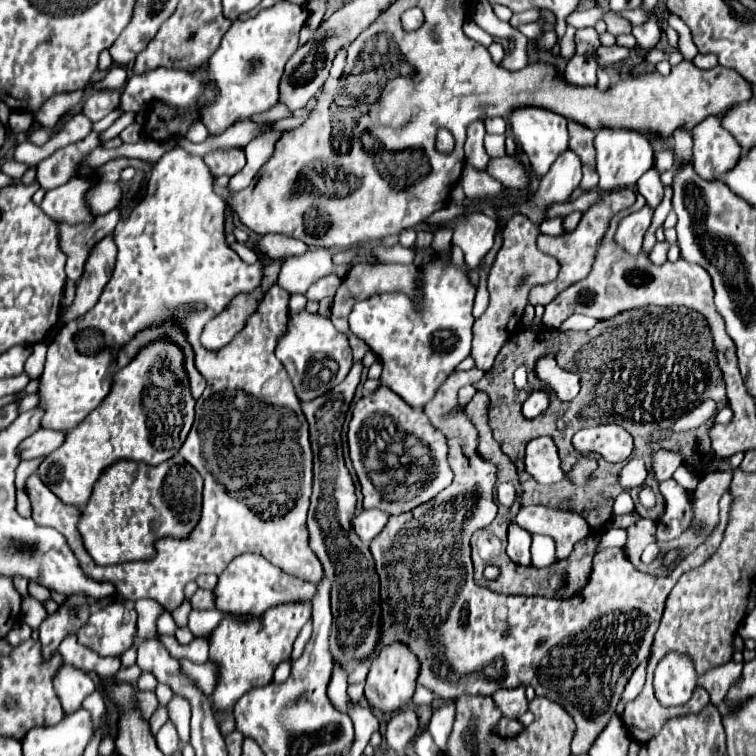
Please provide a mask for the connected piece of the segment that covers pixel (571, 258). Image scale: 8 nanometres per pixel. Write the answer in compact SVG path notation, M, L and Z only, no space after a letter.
M623 188L623 190L613 190L613 192L601 192L601 202L599 204L593 204L581 218L579 226L565 234L565 236L559 236L559 238L553 238L553 236L545 236L545 234L539 234L537 238L537 246L543 254L549 254L553 256L559 264L561 264L561 270L559 270L559 276L543 286L535 286L531 288L529 292L529 304L547 304L551 302L559 292L563 292L565 288L569 288L571 284L579 282L581 278L585 278L591 270L591 264L593 264L593 258L595 258L595 250L597 250L597 242L599 238L605 234L607 226L609 226L609 220L613 218L613 214L617 214L619 210L623 208L629 208L633 202L635 202L635 192L629 190L629 188Z

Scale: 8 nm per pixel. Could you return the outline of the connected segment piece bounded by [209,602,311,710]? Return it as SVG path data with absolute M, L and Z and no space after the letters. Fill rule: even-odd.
M285 602L275 608L269 608L261 616L261 620L253 616L251 622L247 624L235 622L231 618L221 620L209 638L209 660L219 666L217 674L219 678L211 694L213 708L233 710L235 702L247 690L269 684L277 664L291 658L293 642L309 618L311 618L311 602Z

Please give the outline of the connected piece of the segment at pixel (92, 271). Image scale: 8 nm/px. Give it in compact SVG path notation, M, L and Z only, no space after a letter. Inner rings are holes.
M111 236L103 238L91 250L91 254L87 258L87 264L85 264L83 278L77 282L75 300L65 312L65 322L81 318L83 314L87 314L87 310L91 310L95 306L95 302L99 300L105 284L111 278L113 264L115 264L115 254L117 254L117 248L115 248Z

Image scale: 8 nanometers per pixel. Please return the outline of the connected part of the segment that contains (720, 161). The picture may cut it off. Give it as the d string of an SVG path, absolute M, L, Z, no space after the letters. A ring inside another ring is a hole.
M707 118L693 130L693 168L703 180L721 180L741 158L737 140L721 126L719 118Z

